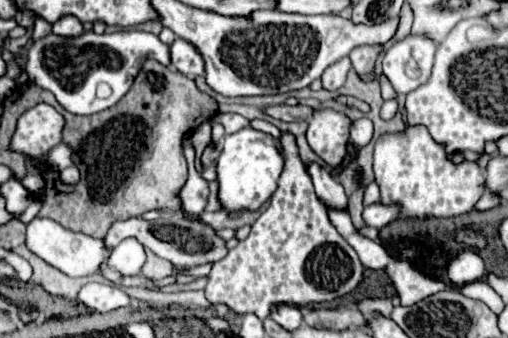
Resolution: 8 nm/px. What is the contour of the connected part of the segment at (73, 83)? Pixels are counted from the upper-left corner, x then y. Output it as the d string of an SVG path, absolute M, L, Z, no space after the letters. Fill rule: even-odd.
M86 30L78 38L48 34L40 40L32 40L26 54L26 72L30 82L50 90L68 112L90 116L112 108L130 90L132 80L148 58L170 66L170 46L164 44L158 36L142 30L104 34Z

